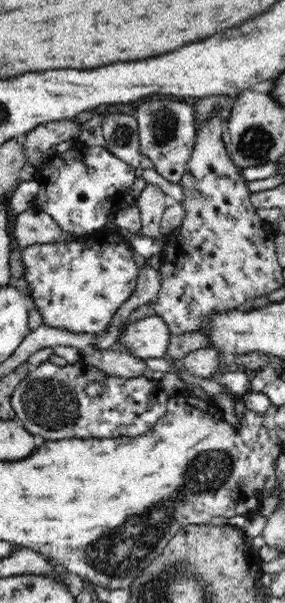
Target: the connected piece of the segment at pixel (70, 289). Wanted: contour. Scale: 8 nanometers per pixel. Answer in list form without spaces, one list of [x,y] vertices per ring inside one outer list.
[[[102,228],[70,240],[33,244],[21,250],[21,257],[24,265],[22,279],[26,281],[30,298],[42,317],[42,325],[73,334],[104,333],[116,308],[132,296],[140,274],[129,241],[116,229]]]

